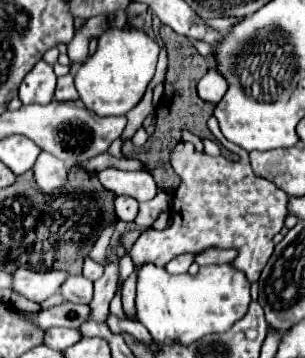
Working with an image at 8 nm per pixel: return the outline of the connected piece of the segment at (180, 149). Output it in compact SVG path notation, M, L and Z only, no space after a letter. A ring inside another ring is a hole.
M214 116L208 120L208 128L216 140L230 152L238 154L240 160L230 162L224 156L214 158L196 152L190 142L180 142L170 158L174 172L180 176L180 186L172 194L172 226L162 232L142 232L132 246L130 256L136 266L140 262L166 266L178 254L200 254L210 246L238 248L240 254L232 264L244 270L250 282L256 282L272 256L272 238L282 230L284 218L288 216L288 194L252 172L248 152L224 138Z

